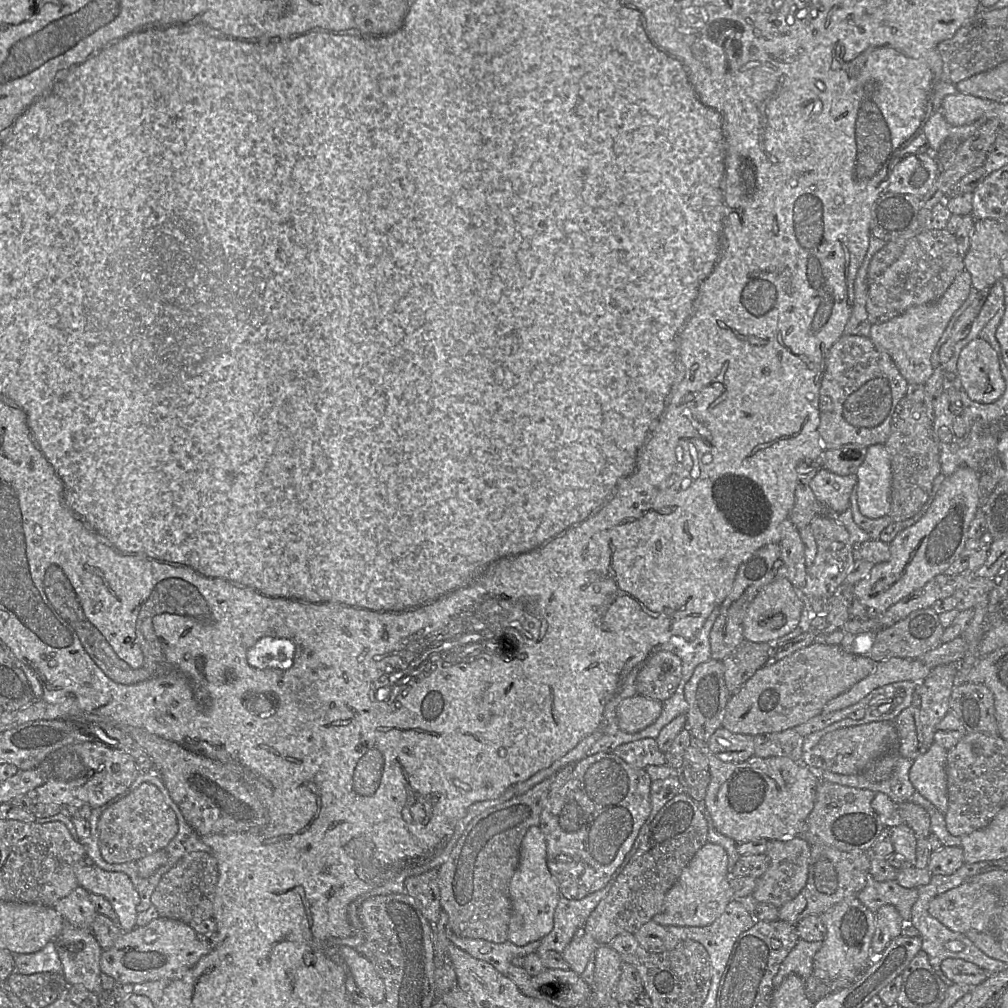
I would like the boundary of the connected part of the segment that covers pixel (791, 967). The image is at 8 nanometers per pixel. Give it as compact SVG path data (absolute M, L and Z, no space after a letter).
M799 939L794 948L783 960L777 974L773 978L774 990L791 974L796 974L803 980L806 980L813 974L814 956L821 947L822 942L820 941L807 942Z

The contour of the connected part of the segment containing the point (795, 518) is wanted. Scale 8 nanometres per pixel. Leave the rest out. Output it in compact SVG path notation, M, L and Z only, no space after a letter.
M807 463L802 466L796 484L795 502L789 517L797 529L810 526L811 521L820 514L820 503L810 487L810 481L820 468L820 463Z

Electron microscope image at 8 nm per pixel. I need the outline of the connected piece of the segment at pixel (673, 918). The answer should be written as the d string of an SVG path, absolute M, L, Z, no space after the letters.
M707 842L682 870L677 881L666 893L660 912L653 916L652 921L662 926L710 925L722 915L733 899L730 877L726 851L720 845Z

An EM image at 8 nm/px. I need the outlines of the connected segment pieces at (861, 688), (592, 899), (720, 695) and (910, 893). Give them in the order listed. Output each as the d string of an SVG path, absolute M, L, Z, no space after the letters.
M892 657L877 662L875 669L850 689L825 704L822 713L827 714L851 706L866 697L874 689L899 681L922 682L931 668L917 658Z
M614 880L582 899L567 899L560 894L554 912L553 929L540 940L541 944L536 953L539 955L547 951L556 951L561 954L571 940L583 930L587 918L607 895Z
M710 658L699 664L685 685L684 696L689 704L686 729L695 739L708 743L713 733L722 727L725 708L732 696L725 684L723 663Z
M868 874L866 885L858 893L857 898L873 913L883 905L893 905L903 921L910 923L911 908L918 898L918 892L917 889L900 886L895 880L876 881Z

